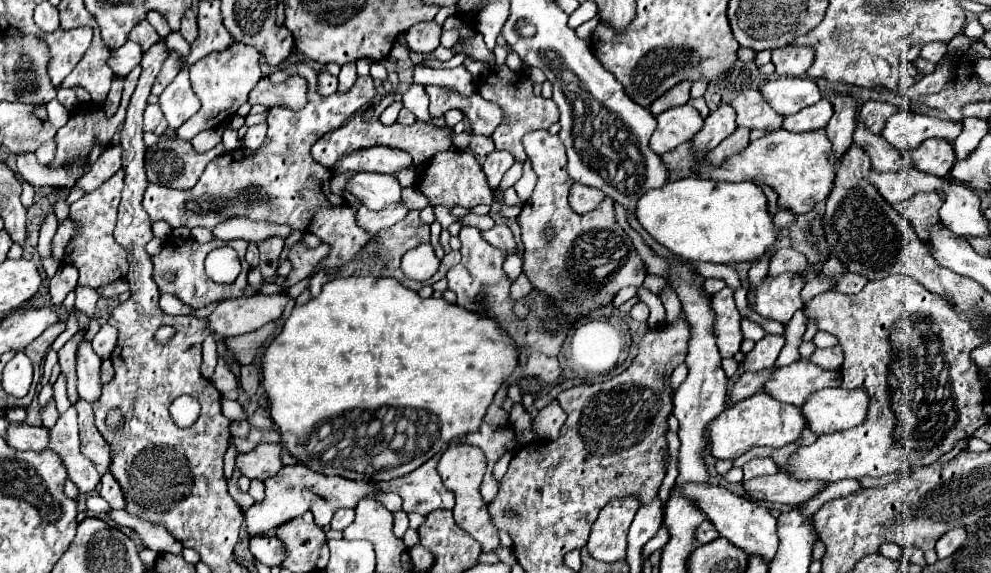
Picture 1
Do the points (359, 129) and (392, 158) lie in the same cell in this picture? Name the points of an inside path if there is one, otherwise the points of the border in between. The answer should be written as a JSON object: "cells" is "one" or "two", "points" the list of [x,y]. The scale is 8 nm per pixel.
{"cells":"two","points":[[332,168],[340,158],[352,155],[361,149],[370,149],[371,147],[378,146],[406,151],[406,154],[413,158],[414,166]]}

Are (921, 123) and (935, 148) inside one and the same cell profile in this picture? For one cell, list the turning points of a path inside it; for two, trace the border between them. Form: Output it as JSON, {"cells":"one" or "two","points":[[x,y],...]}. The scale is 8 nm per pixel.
{"cells":"two","points":[[904,154],[914,151],[915,149],[918,149],[927,139],[943,138],[951,142]]}

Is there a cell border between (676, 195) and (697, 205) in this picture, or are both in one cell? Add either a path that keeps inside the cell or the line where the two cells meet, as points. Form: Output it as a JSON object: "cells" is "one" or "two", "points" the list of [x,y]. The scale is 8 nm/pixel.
{"cells":"one","points":[[692,193]]}

